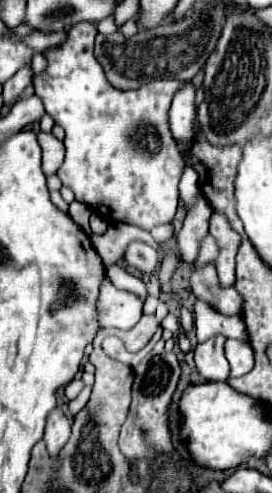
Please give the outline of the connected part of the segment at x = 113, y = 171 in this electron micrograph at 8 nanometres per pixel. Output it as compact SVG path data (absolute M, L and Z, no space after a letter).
M75 25L67 33L65 43L43 51L47 67L33 79L35 95L41 97L45 111L53 117L57 125L65 129L65 161L59 167L57 175L63 185L73 189L77 201L83 201L85 205L101 211L107 221L127 223L151 231L161 223L173 221L177 209L177 183L181 179L185 159L177 149L169 129L169 107L173 101L173 93L189 83L159 79L141 85L135 91L119 91L107 81L103 67L93 57L95 37L97 29L93 25Z

